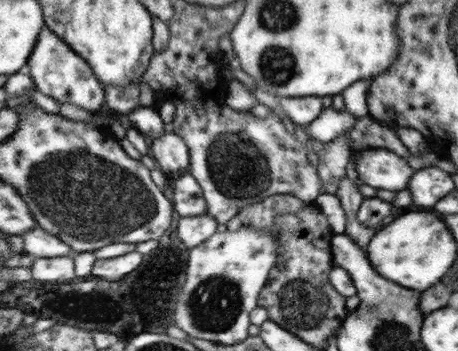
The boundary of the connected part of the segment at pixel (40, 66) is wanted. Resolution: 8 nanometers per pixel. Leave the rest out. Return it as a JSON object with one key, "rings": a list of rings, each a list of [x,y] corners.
{"rings":[[[48,25],[43,28],[41,41],[34,56],[31,57],[29,65],[37,89],[60,103],[73,103],[83,107],[92,115],[100,113],[108,103],[107,87],[98,74],[94,73],[90,61],[73,50],[67,41],[59,37],[59,34],[55,33]]]}

